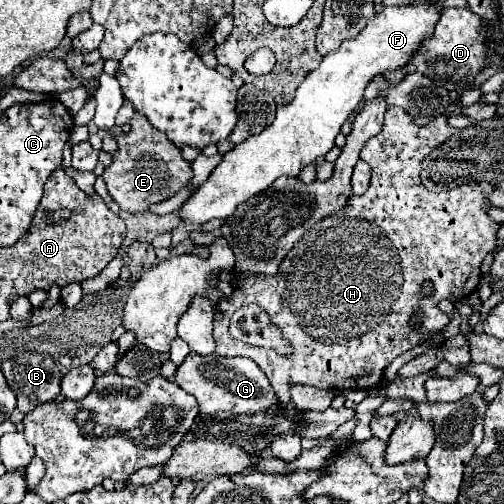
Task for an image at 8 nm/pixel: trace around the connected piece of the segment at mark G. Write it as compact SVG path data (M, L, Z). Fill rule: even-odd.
M190 353L184 363L178 367L174 381L196 397L200 405L200 413L214 411L232 411L232 413L270 413L286 415L286 407L280 405L278 397L274 397L274 389L270 389L270 381L260 371L260 367L246 357L220 357L216 353L204 357L198 353Z

